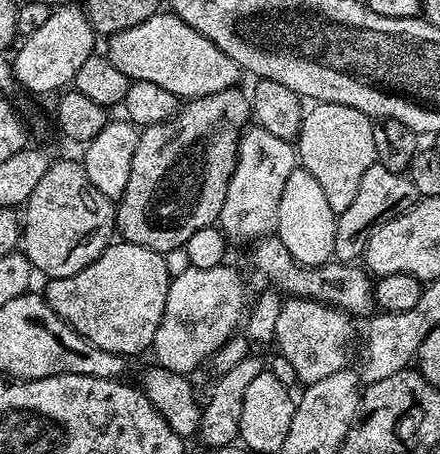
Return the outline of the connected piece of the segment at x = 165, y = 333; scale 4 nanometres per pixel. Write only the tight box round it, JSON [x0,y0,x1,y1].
[151,264,246,375]

